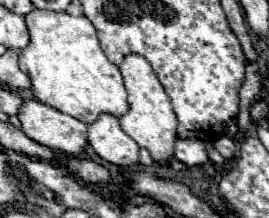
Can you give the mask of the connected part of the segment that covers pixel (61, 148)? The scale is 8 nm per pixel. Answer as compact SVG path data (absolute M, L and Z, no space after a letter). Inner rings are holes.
M27 98L23 100L21 108L19 108L19 114L17 118L21 120L21 130L35 142L51 148L51 150L57 150L57 152L65 152L65 154L81 154L85 144L87 144L87 124L79 122L77 118L73 116L67 116L39 100L33 100L33 98Z

